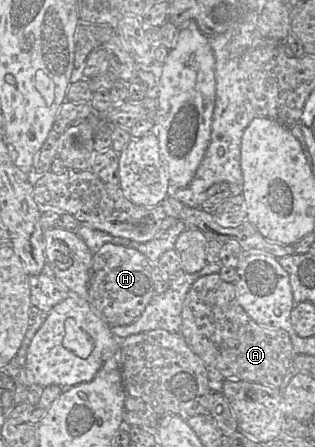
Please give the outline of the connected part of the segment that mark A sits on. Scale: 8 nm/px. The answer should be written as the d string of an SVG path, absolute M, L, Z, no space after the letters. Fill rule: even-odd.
M219 273L202 276L190 287L183 302L180 334L207 368L217 369L225 379L257 382L279 388L295 356L288 331L255 322L239 304L234 284L225 282Z

